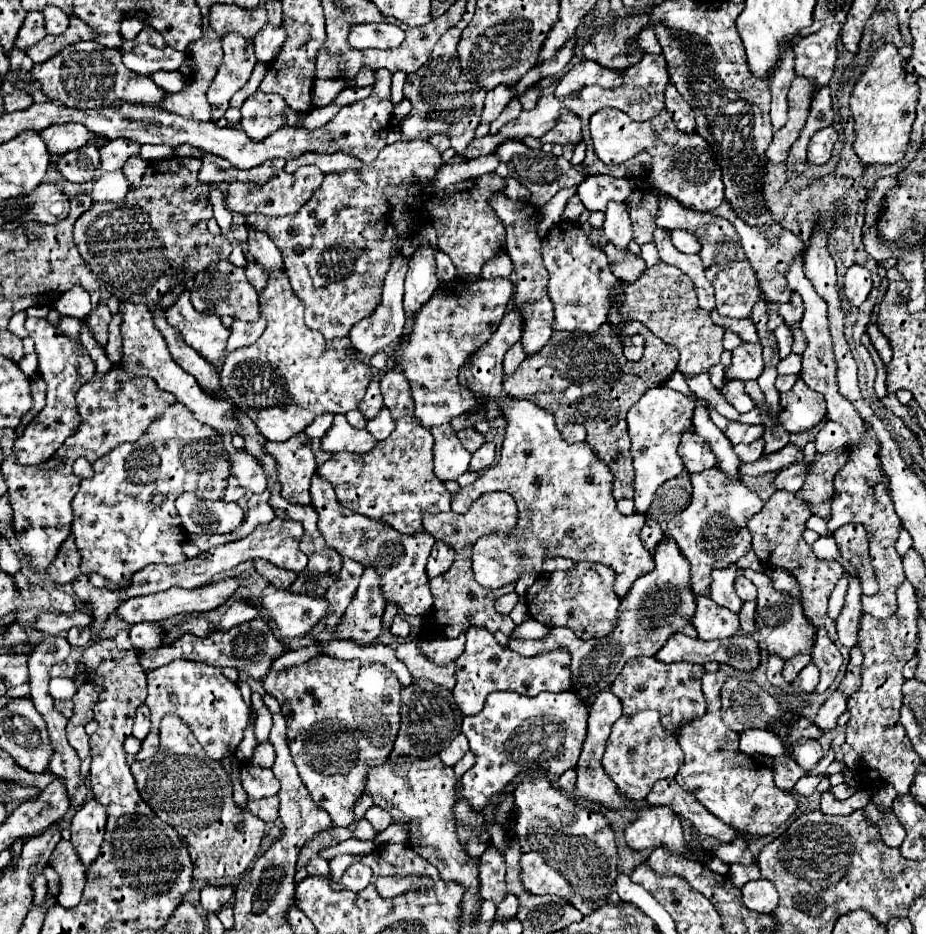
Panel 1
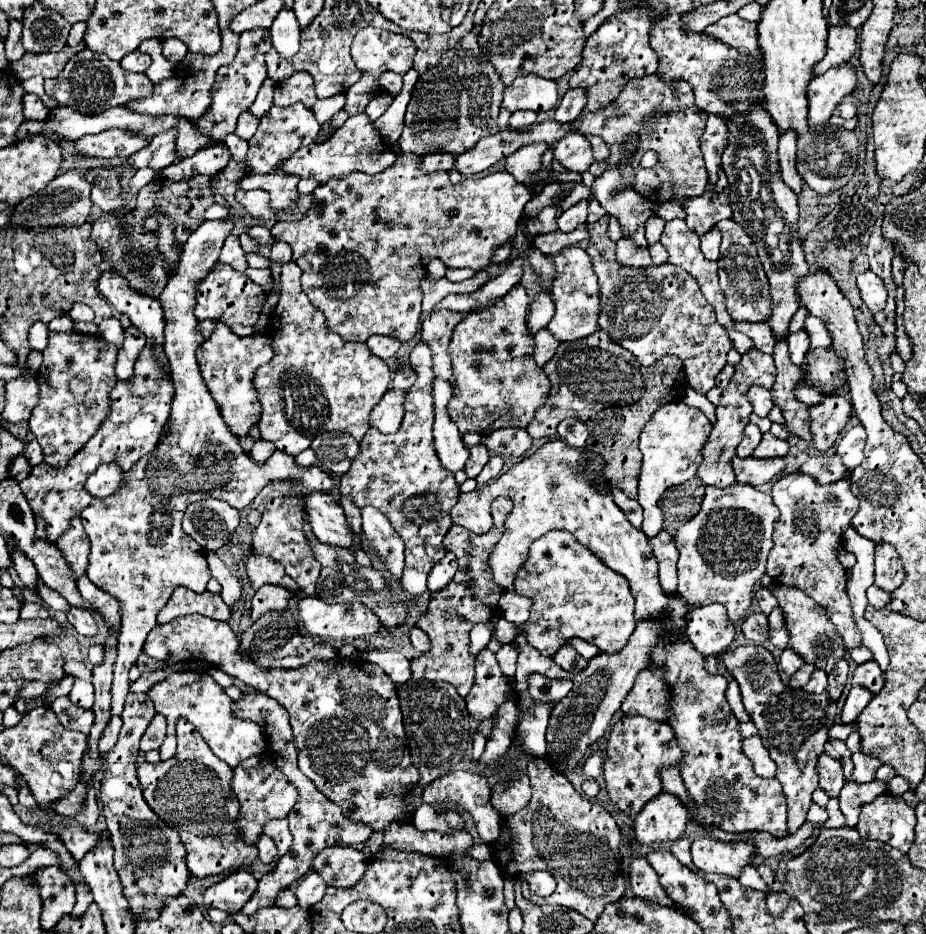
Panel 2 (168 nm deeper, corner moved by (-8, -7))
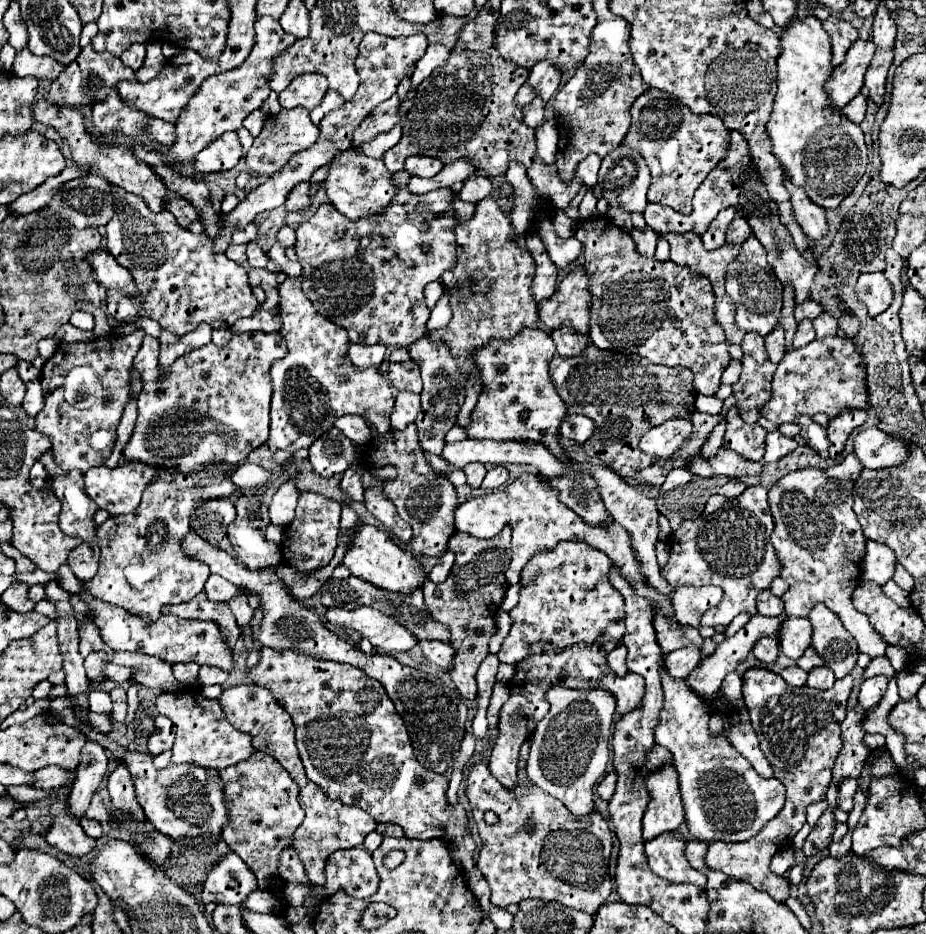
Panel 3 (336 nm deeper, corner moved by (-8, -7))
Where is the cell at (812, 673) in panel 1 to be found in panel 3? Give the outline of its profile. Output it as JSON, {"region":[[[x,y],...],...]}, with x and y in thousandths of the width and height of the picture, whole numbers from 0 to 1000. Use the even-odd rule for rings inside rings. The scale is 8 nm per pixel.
{"region":[[[886,713],[886,715],[877,715],[873,719],[873,728],[870,728],[870,734],[875,737],[883,737],[883,739],[894,739],[901,734],[901,719],[892,713]]]}

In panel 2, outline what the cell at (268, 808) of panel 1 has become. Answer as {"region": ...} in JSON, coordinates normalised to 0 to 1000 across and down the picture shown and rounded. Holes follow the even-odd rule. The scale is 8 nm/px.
{"region":[[[294,876],[294,878],[287,878],[287,882],[285,882],[285,893],[294,895],[294,899],[298,901],[298,906],[300,906],[300,919],[311,910],[313,901],[315,901],[315,895],[313,895],[309,876]]]}

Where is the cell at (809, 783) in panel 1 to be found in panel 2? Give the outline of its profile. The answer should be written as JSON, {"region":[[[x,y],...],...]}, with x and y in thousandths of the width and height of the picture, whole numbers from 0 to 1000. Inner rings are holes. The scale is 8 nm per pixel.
{"region":[[[881,859],[875,861],[875,867],[873,867],[870,879],[878,882],[887,882],[894,876],[892,872],[892,865],[886,865]]]}

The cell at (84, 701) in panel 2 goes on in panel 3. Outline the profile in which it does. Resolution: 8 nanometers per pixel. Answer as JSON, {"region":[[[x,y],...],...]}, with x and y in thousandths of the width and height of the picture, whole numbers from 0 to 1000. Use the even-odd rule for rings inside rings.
{"region":[[[97,739],[95,749],[97,749],[97,760],[99,762],[108,762],[108,764],[119,764],[121,762],[121,749],[119,749],[117,741]]]}

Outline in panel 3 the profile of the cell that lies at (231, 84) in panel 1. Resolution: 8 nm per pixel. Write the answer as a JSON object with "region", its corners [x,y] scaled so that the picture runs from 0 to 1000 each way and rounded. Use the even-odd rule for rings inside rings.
{"region":[[[285,17],[276,24],[276,47],[266,62],[266,66],[248,77],[233,79],[220,90],[216,90],[216,96],[203,111],[197,116],[197,122],[190,131],[190,154],[184,156],[184,169],[188,173],[210,169],[216,161],[220,161],[225,154],[229,154],[235,146],[240,146],[246,139],[257,139],[263,131],[263,126],[283,113],[283,109],[292,101],[289,86],[294,84],[294,69],[296,62],[302,60],[302,56],[309,56],[320,45],[317,39],[311,39],[300,21],[294,21],[292,17]]]}

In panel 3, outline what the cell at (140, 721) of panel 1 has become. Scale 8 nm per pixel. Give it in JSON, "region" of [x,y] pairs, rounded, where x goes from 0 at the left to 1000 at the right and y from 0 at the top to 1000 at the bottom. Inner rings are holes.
{"region":[[[171,764],[166,771],[166,784],[164,788],[160,788],[162,807],[168,809],[184,803],[188,797],[188,784],[190,784],[190,777],[186,775],[186,771],[181,771],[181,767]]]}

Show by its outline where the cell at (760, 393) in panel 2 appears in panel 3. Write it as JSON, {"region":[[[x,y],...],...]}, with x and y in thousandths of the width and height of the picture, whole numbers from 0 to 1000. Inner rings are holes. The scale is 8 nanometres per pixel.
{"region":[[[911,358],[903,360],[890,360],[888,364],[879,364],[877,368],[870,368],[868,373],[855,373],[849,377],[847,385],[840,390],[840,396],[836,400],[834,409],[834,428],[823,437],[823,445],[834,450],[836,454],[857,452],[860,445],[879,445],[881,441],[890,441],[896,448],[903,448],[909,439],[935,439],[940,437],[937,420],[935,420],[935,390],[933,381],[922,364],[918,364]]]}

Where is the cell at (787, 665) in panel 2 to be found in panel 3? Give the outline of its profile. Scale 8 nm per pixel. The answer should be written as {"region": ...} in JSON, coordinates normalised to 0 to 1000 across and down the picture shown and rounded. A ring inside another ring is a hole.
{"region":[[[873,694],[870,698],[868,698],[868,702],[860,709],[866,717],[870,717],[870,719],[875,719],[877,715],[881,715],[881,713],[890,713],[890,709],[888,709],[888,704],[881,700],[881,696],[879,694]]]}

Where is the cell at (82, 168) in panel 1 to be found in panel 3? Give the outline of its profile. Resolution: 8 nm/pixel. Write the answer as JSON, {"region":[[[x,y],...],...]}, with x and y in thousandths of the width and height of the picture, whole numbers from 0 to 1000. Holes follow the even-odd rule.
{"region":[[[123,201],[123,208],[127,210],[127,225],[123,233],[114,240],[114,257],[119,272],[143,291],[143,298],[147,300],[147,308],[151,308],[151,321],[138,321],[138,317],[130,317],[130,313],[114,313],[114,334],[127,345],[143,347],[147,340],[164,340],[168,343],[177,353],[199,360],[207,353],[212,353],[214,347],[222,345],[229,351],[248,351],[255,343],[272,338],[279,332],[279,323],[272,315],[272,308],[268,306],[268,293],[266,289],[246,278],[242,272],[229,270],[229,257],[218,251],[207,251],[190,238],[190,233],[179,227],[164,227],[156,214],[149,210],[134,206],[132,201]]]}

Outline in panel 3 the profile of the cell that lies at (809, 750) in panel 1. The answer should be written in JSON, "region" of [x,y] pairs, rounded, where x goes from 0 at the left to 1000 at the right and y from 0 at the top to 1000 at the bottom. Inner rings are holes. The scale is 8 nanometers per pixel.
{"region":[[[914,833],[905,844],[905,865],[909,865],[911,869],[918,869],[922,865],[924,846],[927,846],[927,835],[924,833]]]}

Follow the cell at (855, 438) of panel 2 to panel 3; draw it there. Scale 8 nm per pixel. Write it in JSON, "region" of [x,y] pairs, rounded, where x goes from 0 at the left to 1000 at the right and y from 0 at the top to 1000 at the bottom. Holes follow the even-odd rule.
{"region":[[[931,458],[922,469],[924,488],[935,501],[965,501],[981,493],[983,473],[959,467],[948,458]]]}

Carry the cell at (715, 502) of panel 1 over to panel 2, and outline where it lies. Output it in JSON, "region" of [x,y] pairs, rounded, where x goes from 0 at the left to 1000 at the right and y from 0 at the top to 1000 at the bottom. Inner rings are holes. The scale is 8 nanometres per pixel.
{"region":[[[790,518],[786,522],[762,520],[762,529],[758,535],[756,548],[741,561],[732,565],[728,574],[730,587],[734,591],[732,597],[732,636],[745,649],[762,649],[767,645],[778,645],[784,649],[786,662],[790,666],[801,664],[812,645],[814,625],[827,612],[827,597],[834,587],[834,561],[840,555],[840,544],[834,540],[834,531],[816,525],[808,518]]]}

